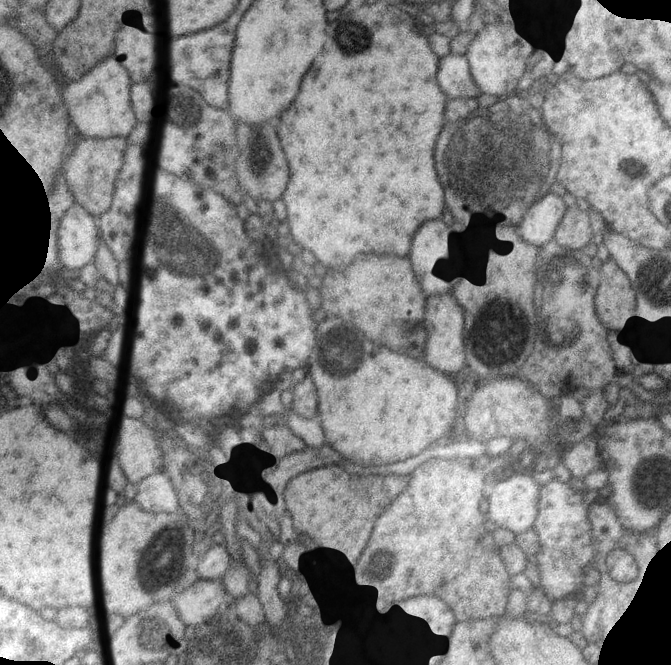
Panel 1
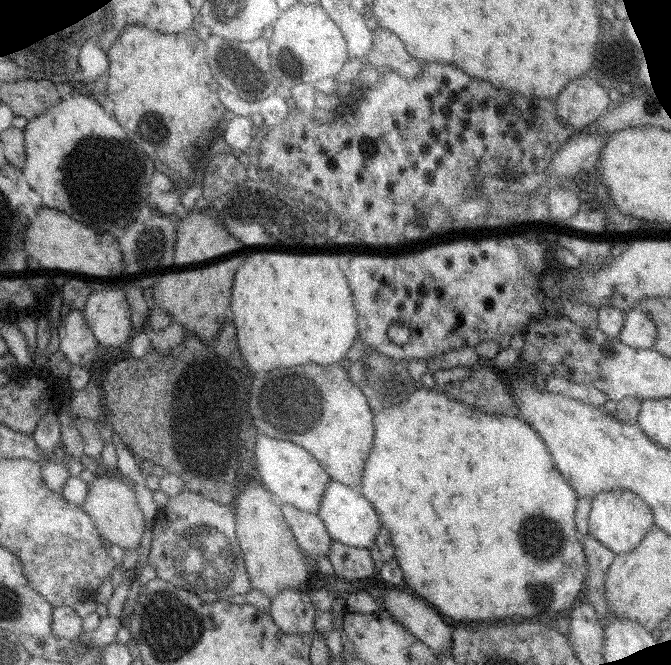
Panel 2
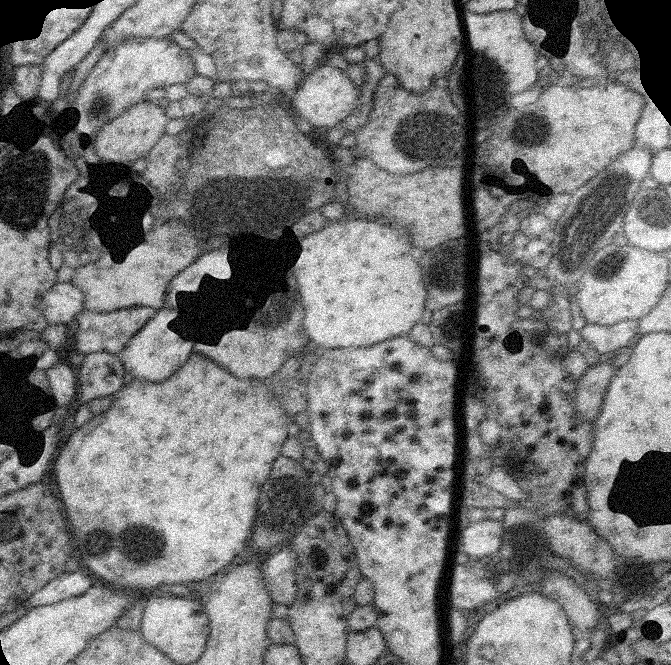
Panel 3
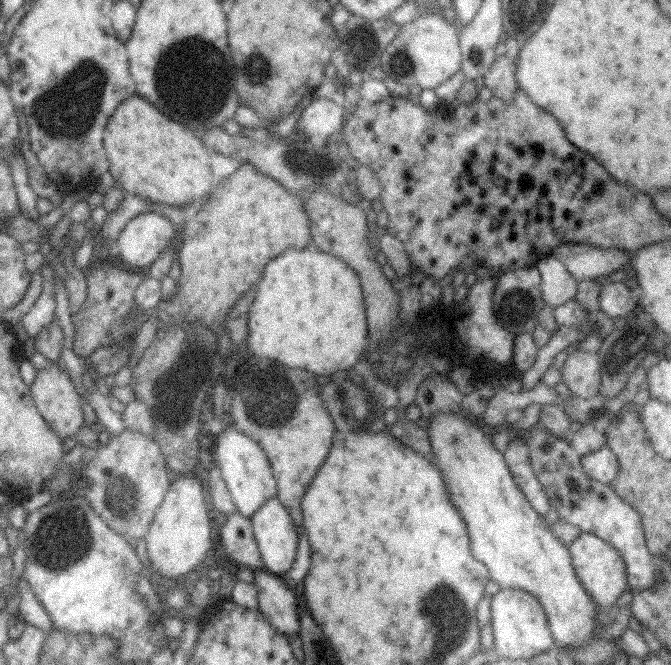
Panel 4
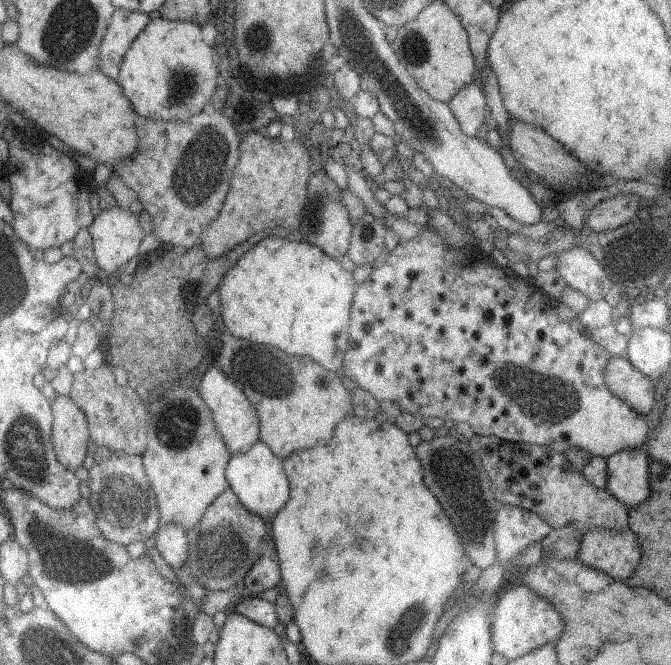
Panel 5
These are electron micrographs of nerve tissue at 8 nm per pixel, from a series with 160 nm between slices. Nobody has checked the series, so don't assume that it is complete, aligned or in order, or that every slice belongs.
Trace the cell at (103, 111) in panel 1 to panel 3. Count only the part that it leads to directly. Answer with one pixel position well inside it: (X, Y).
(363, 649)

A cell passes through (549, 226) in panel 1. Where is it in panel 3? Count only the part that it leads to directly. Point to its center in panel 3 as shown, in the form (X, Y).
(61, 306)

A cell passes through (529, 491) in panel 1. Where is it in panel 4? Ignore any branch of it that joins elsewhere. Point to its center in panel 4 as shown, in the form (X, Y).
(141, 243)

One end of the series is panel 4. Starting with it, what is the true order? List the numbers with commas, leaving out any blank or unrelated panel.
4, 2, 3, 5, 1

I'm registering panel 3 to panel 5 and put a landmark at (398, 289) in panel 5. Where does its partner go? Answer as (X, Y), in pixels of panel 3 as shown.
(422, 367)

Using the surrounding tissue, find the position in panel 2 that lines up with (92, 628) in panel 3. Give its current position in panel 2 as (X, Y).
(611, 601)

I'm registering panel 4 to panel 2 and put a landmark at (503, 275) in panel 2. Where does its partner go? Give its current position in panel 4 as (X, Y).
(506, 366)

